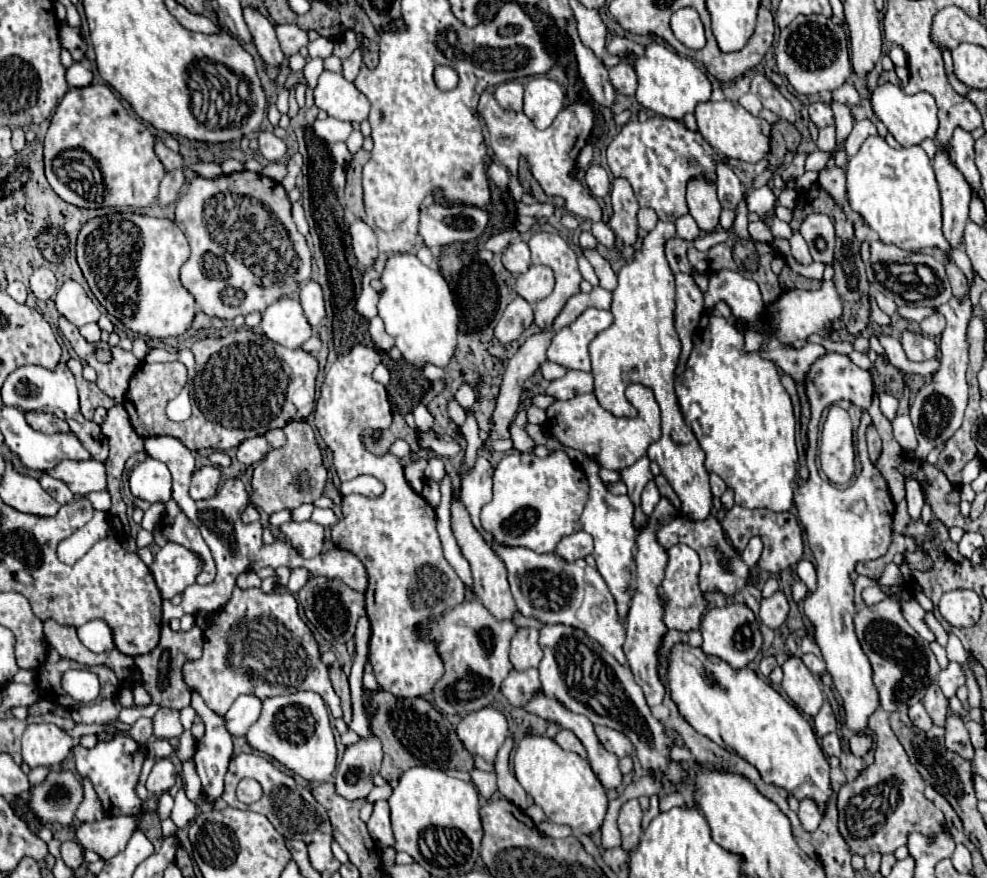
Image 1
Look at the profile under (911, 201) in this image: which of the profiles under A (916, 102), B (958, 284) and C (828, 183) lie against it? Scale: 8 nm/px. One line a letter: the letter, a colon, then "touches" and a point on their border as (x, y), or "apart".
A: touches (910, 146)
B: touches (961, 271)
C: touches (847, 197)

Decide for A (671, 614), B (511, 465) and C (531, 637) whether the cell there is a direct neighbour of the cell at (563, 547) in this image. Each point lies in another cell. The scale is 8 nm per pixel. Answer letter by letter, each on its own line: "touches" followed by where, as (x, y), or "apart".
A: apart
B: touches (564, 536)
C: apart

